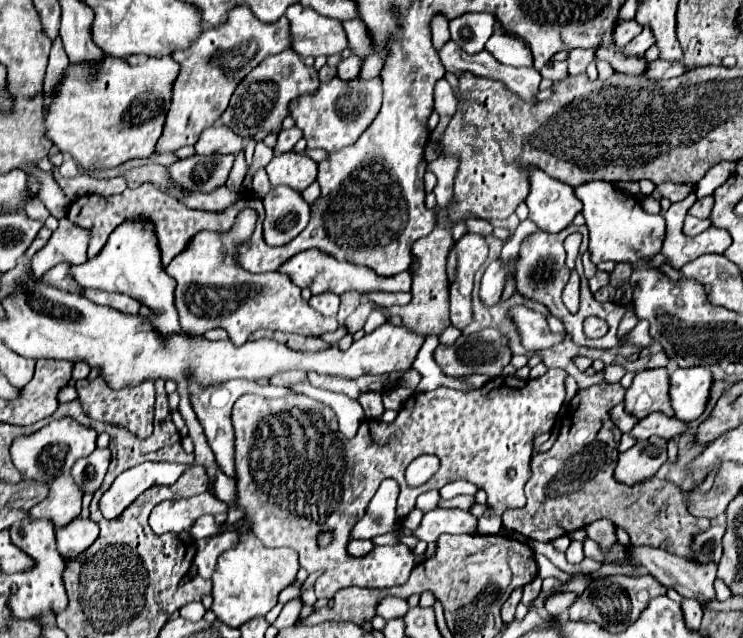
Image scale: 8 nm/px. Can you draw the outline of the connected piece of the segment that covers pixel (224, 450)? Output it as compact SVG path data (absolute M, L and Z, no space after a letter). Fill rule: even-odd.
M189 380L189 400L193 402L193 412L199 420L199 424L203 426L207 444L211 446L211 450L215 454L215 460L217 460L217 464L219 464L219 468L223 470L225 476L235 478L235 464L233 464L233 444L235 442L233 442L233 426L231 426L231 408L233 408L235 400L243 394L261 394L261 396L281 398L289 392L291 390L283 388L283 386L271 386L271 384L263 386L261 382L253 384L253 382L247 382L247 380L229 380L229 382L217 384L217 386L201 386L201 384Z

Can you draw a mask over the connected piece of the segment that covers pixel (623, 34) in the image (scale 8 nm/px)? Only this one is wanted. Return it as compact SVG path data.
M629 20L629 22L621 22L617 28L615 28L615 46L617 48L625 48L625 44L629 44L629 40L633 40L637 34L641 32L641 26L635 22L635 20Z

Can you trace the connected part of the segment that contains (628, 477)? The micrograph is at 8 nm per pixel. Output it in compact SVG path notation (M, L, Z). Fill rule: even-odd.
M651 436L647 440L637 440L633 448L619 454L619 462L615 468L615 480L625 486L639 484L641 480L649 480L655 472L667 462L667 440L659 436Z

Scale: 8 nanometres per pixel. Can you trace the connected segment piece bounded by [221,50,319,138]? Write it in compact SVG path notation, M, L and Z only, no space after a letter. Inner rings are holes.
M285 50L281 54L265 58L237 86L229 108L221 116L221 124L237 132L237 136L241 138L251 138L261 130L277 134L281 130L281 122L289 116L289 104L305 94L317 92L317 88L319 88L319 82L317 82L315 68L305 66L297 54Z

